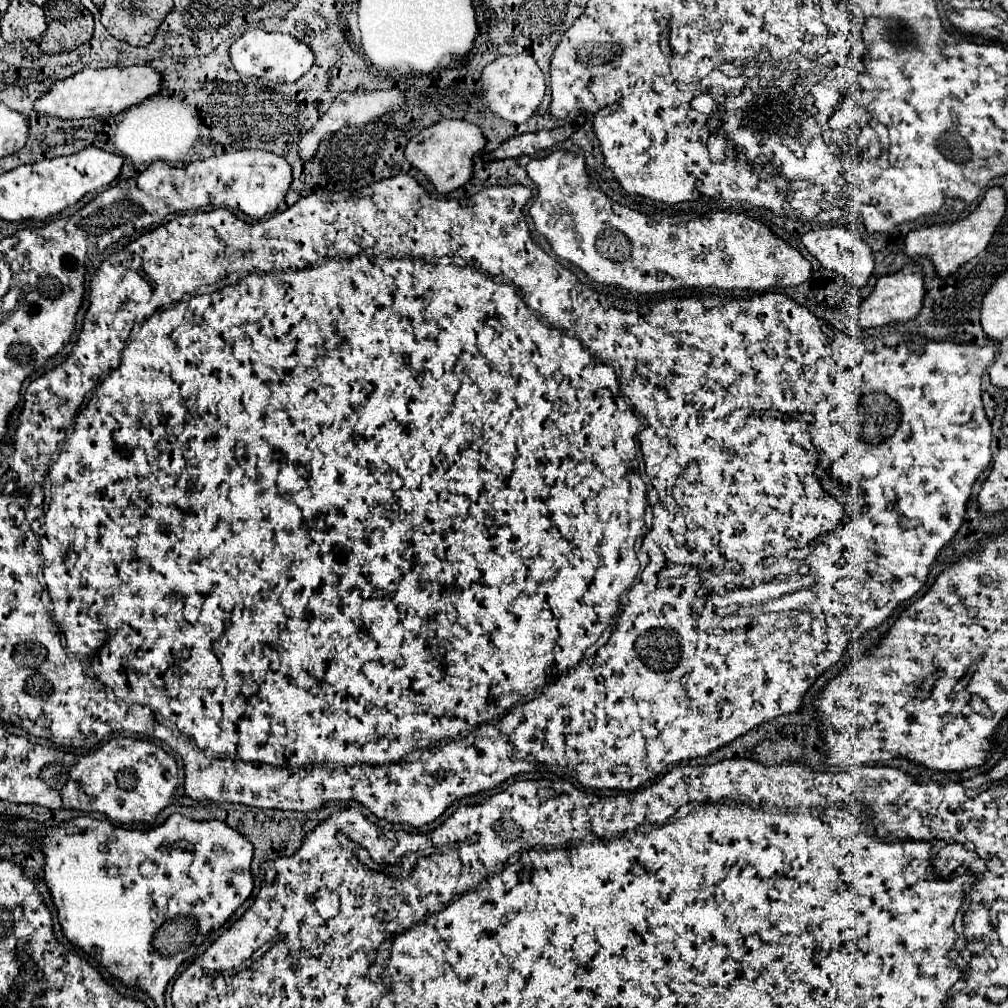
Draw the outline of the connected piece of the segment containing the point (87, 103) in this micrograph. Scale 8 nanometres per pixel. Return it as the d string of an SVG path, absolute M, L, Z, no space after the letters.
M151 66L129 68L85 68L71 78L55 82L51 90L35 102L35 110L41 116L57 118L109 118L123 112L129 106L141 104L145 98L155 96L161 90L161 74Z

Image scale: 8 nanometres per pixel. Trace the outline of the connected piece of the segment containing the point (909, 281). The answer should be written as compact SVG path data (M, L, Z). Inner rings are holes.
M911 260L899 272L885 274L877 280L873 292L861 302L859 324L861 324L861 328L875 328L875 326L883 326L883 324L889 324L889 322L911 320L919 314L919 310L923 306L923 296L925 296L925 286L923 286L921 264Z

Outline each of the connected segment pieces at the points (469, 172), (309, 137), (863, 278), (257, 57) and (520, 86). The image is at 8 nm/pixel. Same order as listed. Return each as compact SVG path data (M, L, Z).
M441 120L421 134L409 140L405 148L407 160L427 174L437 192L449 194L461 186L465 186L473 178L473 156L487 144L481 128L467 120Z
M391 88L391 90L377 90L377 92L341 92L339 96L337 96L337 100L331 104L331 108L329 108L329 112L327 114L323 114L319 120L317 120L317 124L305 134L305 138L301 138L299 140L299 158L301 160L311 160L313 156L315 156L315 152L317 152L317 146L319 146L319 142L325 138L325 136L329 136L329 134L333 134L333 132L337 132L339 128L343 128L343 126L363 126L363 124L369 124L369 118L379 118L379 116L383 116L383 114L387 114L387 112L391 112L395 106L401 106L405 100L403 100L403 94L397 90L397 88Z
M851 222L847 226L829 226L829 228L811 230L811 232L803 234L801 242L809 250L809 254L815 256L821 262L823 268L845 276L847 284L851 284L855 288L863 288L867 284L867 280L869 280L869 276L873 272L875 260L873 260L873 252L869 248L869 244L857 232L857 224L855 222Z
M249 30L245 32L229 50L233 66L239 74L247 76L257 76L263 80L273 80L273 82L295 82L303 74L309 72L309 68L315 64L315 54L313 50L293 38L291 34L269 34L263 30Z
M501 56L483 70L481 86L485 92L485 104L491 112L513 124L523 124L537 110L545 94L545 78L533 56Z

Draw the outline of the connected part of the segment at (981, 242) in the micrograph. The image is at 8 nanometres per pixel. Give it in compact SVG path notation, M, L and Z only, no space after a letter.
M993 186L985 192L981 204L963 220L957 222L945 222L945 224L931 224L931 226L919 226L917 230L911 230L905 238L905 252L909 256L929 256L935 270L941 278L955 272L961 264L975 258L979 252L985 250L989 240L993 238L1003 214L1007 210L1007 196L1001 186Z

